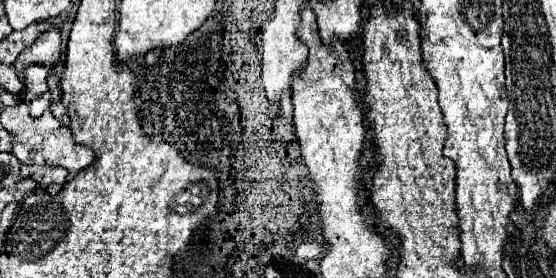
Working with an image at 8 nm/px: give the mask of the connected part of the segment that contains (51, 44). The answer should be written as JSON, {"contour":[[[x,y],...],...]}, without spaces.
{"contour":[[[55,27],[47,33],[43,33],[31,47],[23,49],[17,59],[21,81],[25,81],[23,79],[25,65],[29,65],[29,63],[57,63],[59,47],[61,47],[61,31]]]}

